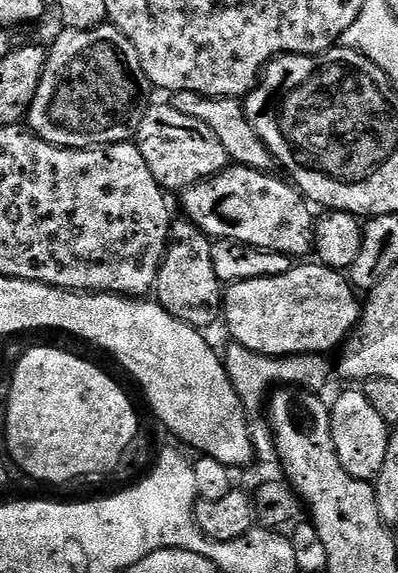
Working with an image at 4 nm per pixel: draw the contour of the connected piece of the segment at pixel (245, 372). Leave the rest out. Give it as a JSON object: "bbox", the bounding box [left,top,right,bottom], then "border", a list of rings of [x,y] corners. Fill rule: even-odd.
{"bbox":[223,342,329,410],"border":[[[236,342],[230,345],[230,348],[223,352],[225,369],[246,409],[253,410],[260,404],[262,407],[270,393],[278,386],[300,386],[310,390],[321,390],[329,380],[329,364],[325,361],[328,359],[324,355],[264,356],[247,350]]]}

